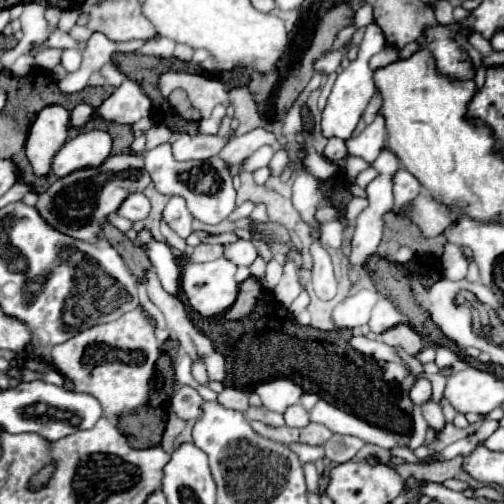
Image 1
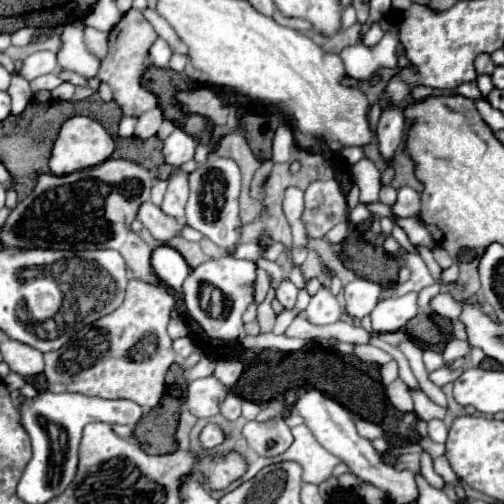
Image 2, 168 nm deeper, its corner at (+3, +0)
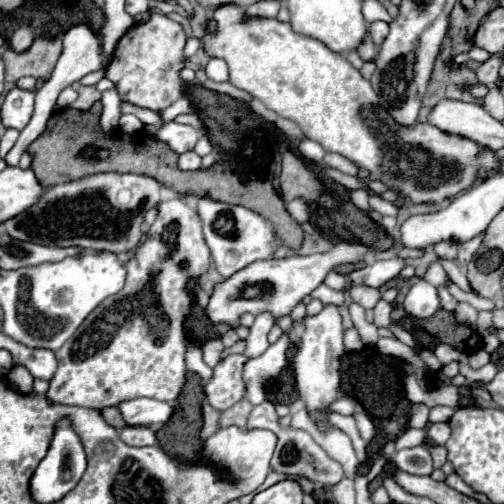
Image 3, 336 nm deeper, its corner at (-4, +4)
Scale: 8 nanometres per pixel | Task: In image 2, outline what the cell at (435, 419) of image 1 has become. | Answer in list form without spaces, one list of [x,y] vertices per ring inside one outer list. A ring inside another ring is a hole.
[[[431,420],[431,422],[427,424],[427,428],[429,428],[429,438],[431,438],[433,442],[443,444],[443,442],[447,440],[447,426],[445,426],[443,420]]]

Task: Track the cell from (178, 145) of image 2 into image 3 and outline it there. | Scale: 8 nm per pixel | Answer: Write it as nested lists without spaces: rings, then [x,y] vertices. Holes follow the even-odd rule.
[[[170,122],[166,126],[162,126],[156,134],[158,140],[166,142],[176,154],[184,154],[188,150],[194,150],[196,142],[200,140],[200,132],[194,126],[186,126],[186,124],[176,124]]]

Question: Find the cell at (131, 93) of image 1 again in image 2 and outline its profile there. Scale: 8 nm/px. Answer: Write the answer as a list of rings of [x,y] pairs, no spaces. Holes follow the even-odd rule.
[[[129,10],[119,24],[111,30],[109,36],[109,52],[103,58],[101,70],[99,70],[99,78],[101,80],[109,80],[109,86],[115,86],[113,98],[115,102],[121,106],[123,114],[127,116],[141,116],[143,112],[151,110],[157,106],[157,96],[153,96],[153,92],[149,92],[141,82],[143,82],[143,74],[151,64],[149,60],[149,48],[151,44],[157,40],[157,32],[153,30],[153,26],[143,18],[140,10]]]

